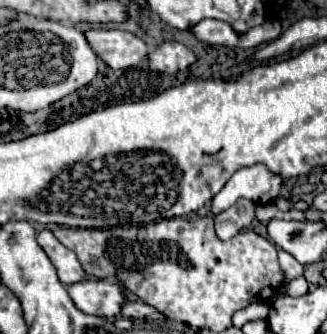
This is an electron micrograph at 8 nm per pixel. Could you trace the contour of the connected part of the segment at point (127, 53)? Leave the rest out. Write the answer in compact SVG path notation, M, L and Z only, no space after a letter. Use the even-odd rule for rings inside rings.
M91 28L83 32L93 52L113 70L137 66L139 62L147 60L147 46L135 34L125 30L105 30L105 28Z

